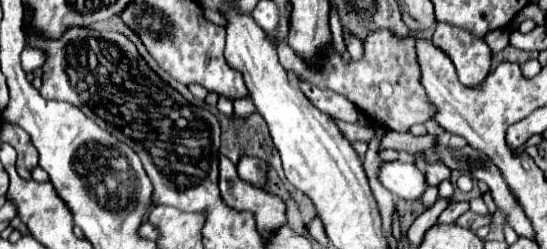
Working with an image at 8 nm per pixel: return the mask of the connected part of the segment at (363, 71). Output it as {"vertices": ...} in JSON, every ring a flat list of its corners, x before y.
{"vertices":[[377,29,367,35,363,41,363,59,345,63,341,55,337,53,335,45,331,43,329,49,323,51,323,61,319,61,317,69,309,67,287,43,279,45,279,59,281,65,295,75,301,81,313,81,321,87,329,87,341,95,345,95,351,103,355,103,363,115,385,129,391,131,409,131,415,123,431,121,437,113,437,109,431,105,429,97,425,95,425,89,421,85,421,69,417,63,417,37,405,35,397,37,395,33,387,29]]}

